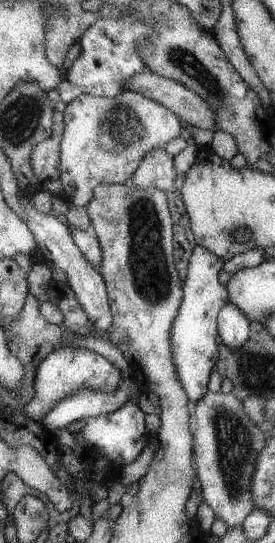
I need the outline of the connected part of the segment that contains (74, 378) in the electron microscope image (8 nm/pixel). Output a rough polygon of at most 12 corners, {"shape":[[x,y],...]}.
{"shape":[[61,344],[39,364],[23,414],[41,423],[79,388],[110,392],[121,373]]}

